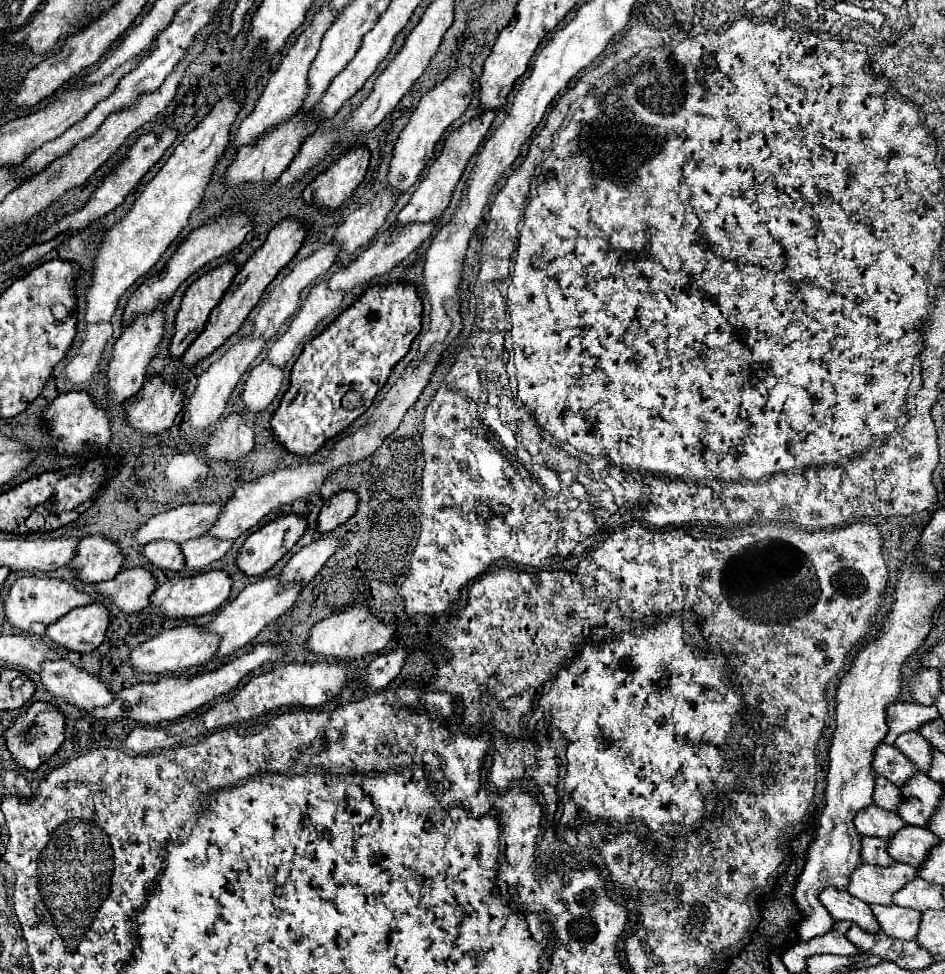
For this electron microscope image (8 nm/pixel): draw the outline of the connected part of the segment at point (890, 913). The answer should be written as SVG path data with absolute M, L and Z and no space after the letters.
M871 905L875 919L881 925L881 931L895 939L915 939L919 931L921 911L905 909L899 905Z

